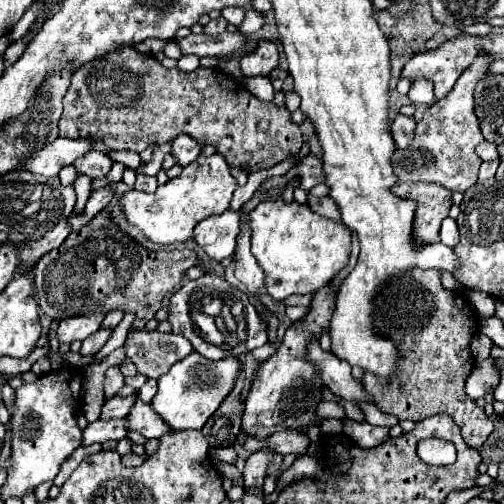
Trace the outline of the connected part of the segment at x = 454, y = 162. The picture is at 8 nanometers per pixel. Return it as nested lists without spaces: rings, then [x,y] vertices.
[[[481,51],[471,67],[463,71],[451,93],[427,107],[423,119],[417,123],[413,145],[409,149],[397,149],[393,155],[393,169],[399,181],[433,181],[461,193],[477,183],[481,159],[477,157],[475,147],[483,141],[483,135],[473,113],[473,89],[477,81],[485,77],[491,61],[493,57],[487,51]]]

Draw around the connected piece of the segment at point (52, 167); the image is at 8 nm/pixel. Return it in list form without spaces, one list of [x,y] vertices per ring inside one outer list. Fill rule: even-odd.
[[[59,137],[55,139],[55,143],[43,147],[43,151],[35,151],[31,159],[25,159],[25,169],[43,177],[55,177],[65,165],[73,165],[75,159],[93,151],[95,143],[97,139],[93,137],[79,137],[79,139]]]

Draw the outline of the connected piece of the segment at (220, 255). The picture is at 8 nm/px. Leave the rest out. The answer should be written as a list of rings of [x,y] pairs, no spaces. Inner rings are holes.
[[[225,211],[211,219],[201,221],[193,229],[193,241],[215,261],[223,261],[233,255],[239,235],[239,213]]]

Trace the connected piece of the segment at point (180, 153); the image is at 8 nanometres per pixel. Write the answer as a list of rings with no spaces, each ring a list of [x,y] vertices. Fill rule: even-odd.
[[[179,135],[177,139],[173,139],[171,153],[179,165],[185,165],[185,163],[193,163],[199,157],[201,149],[203,149],[203,143],[199,143],[197,139],[191,139],[189,135]]]

